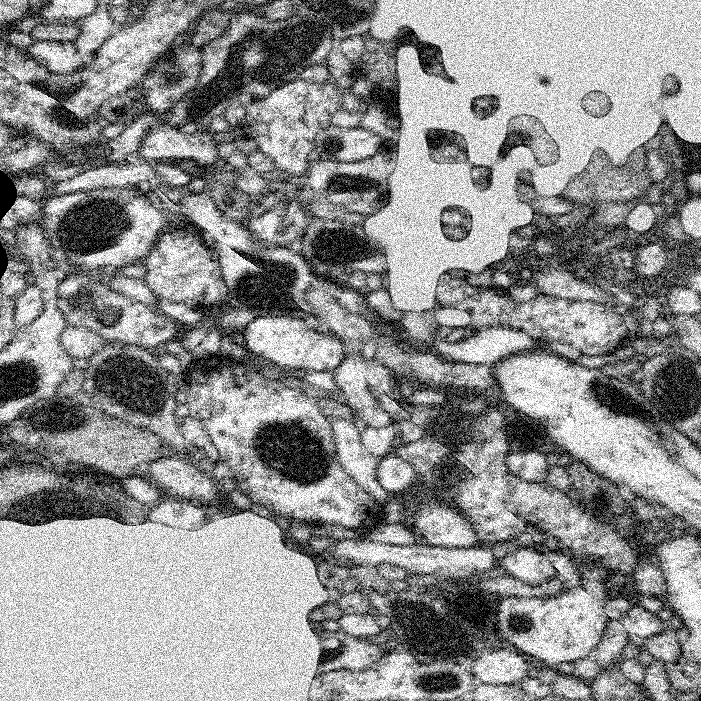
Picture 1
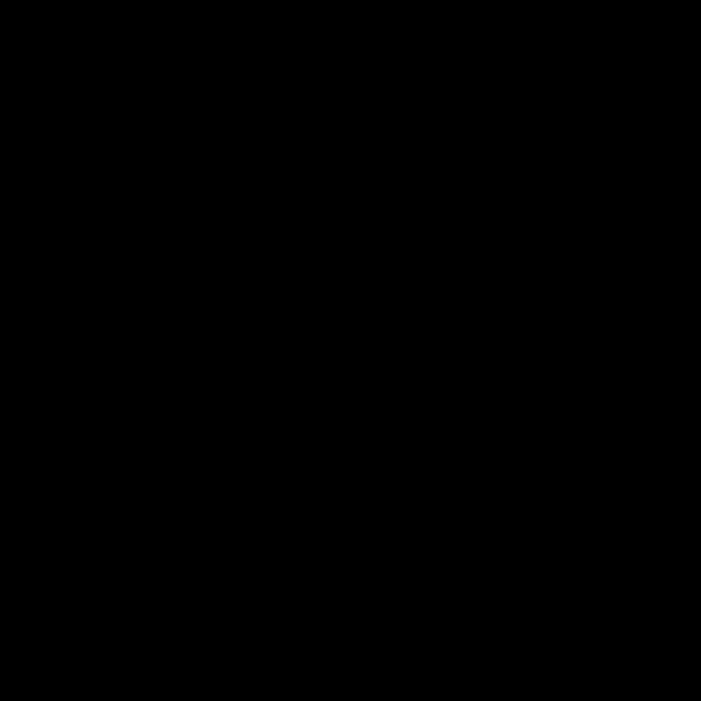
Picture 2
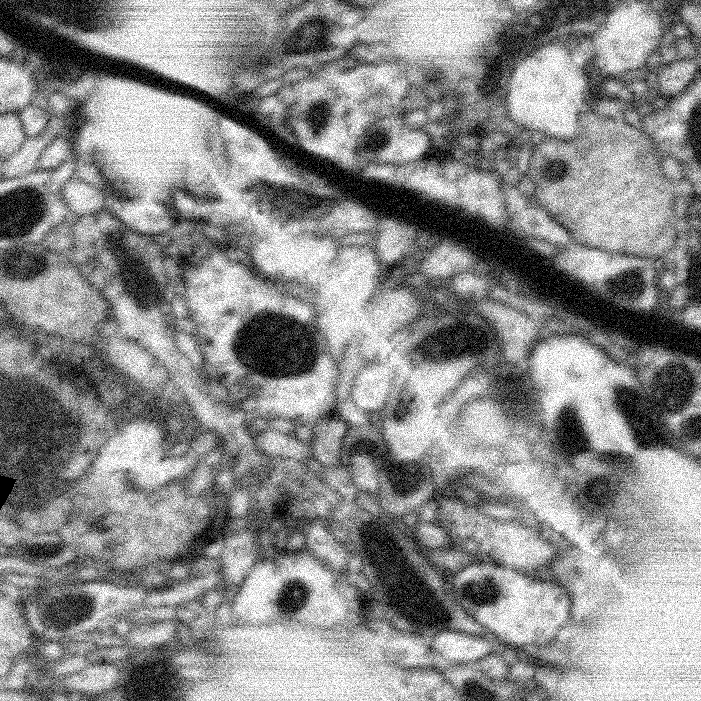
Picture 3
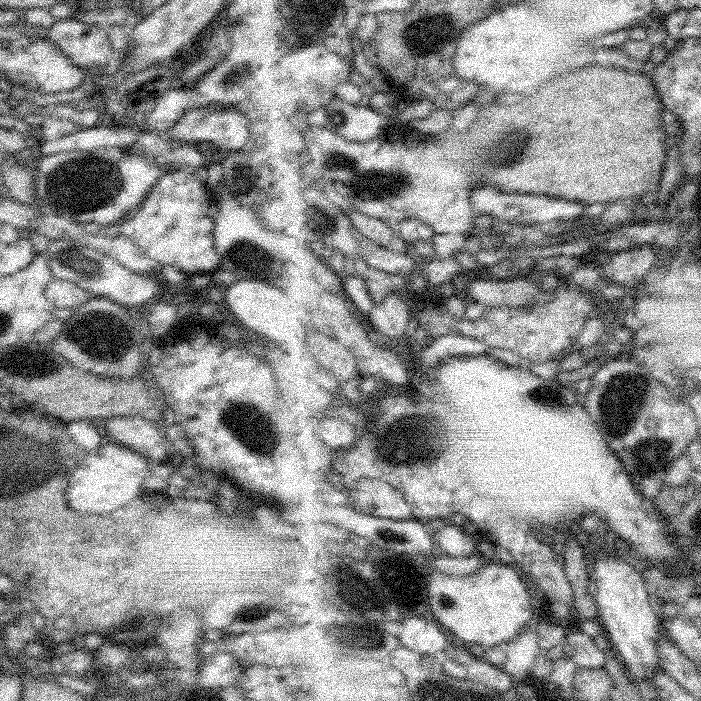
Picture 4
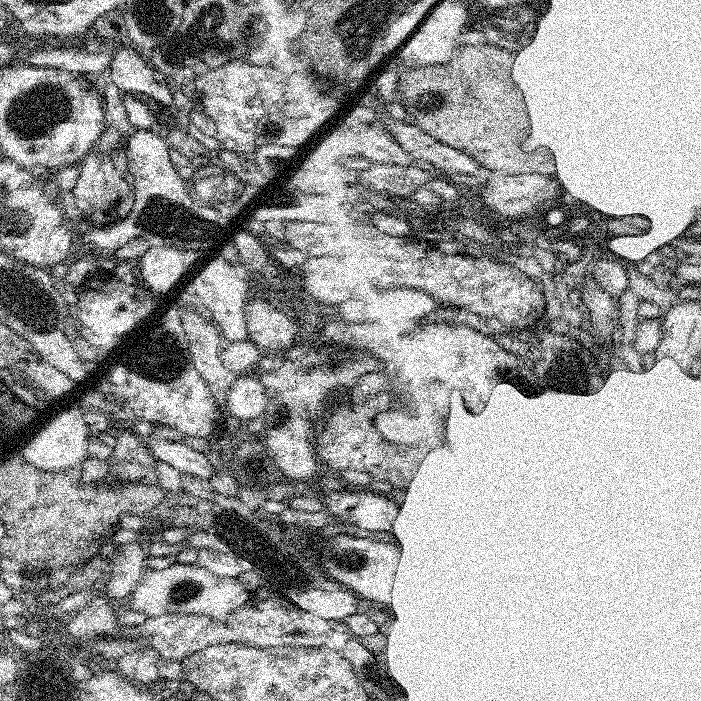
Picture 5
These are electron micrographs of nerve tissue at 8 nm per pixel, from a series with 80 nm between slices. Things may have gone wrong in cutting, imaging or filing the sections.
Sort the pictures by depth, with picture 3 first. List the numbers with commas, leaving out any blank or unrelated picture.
3, 5, 1, 4

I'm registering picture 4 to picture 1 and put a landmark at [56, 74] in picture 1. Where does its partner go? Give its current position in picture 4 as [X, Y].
[78, 59]

